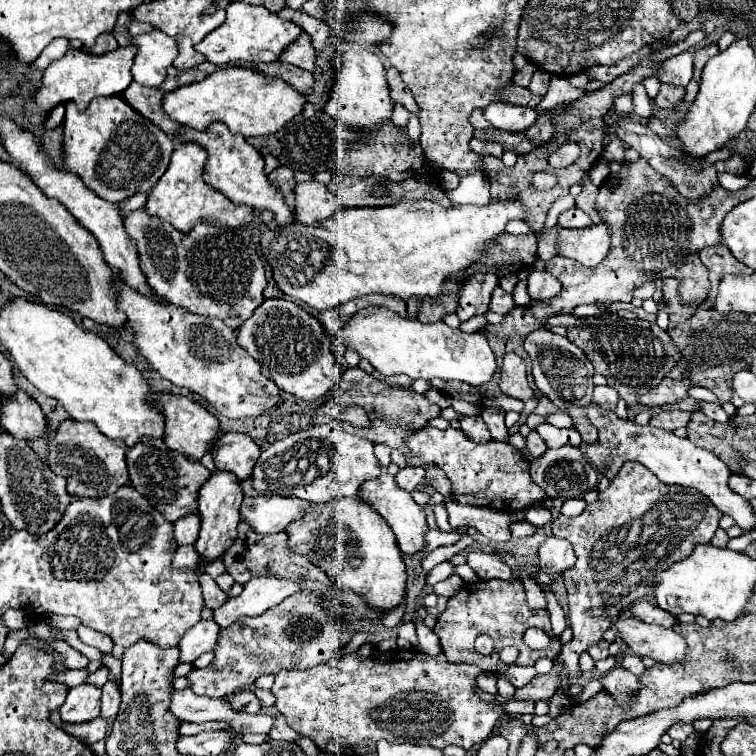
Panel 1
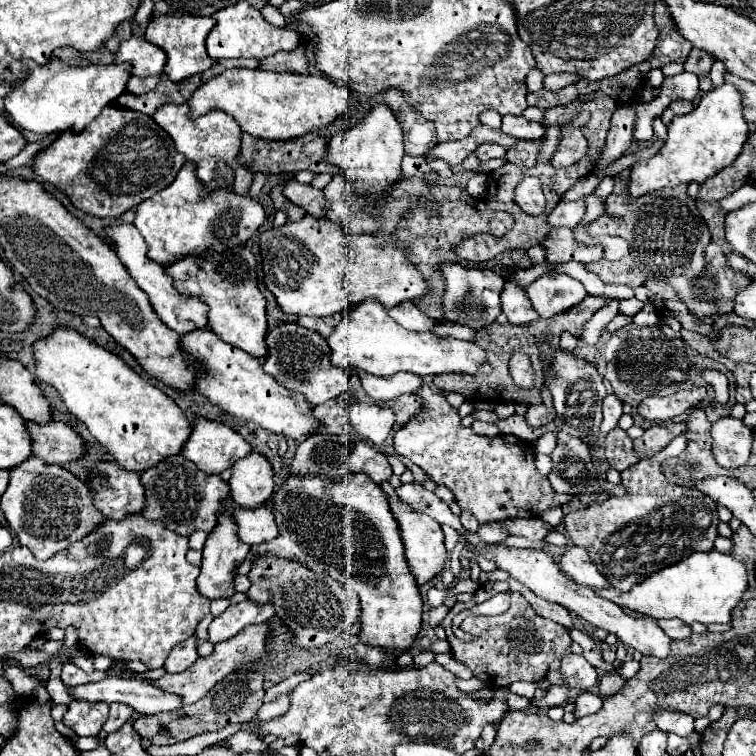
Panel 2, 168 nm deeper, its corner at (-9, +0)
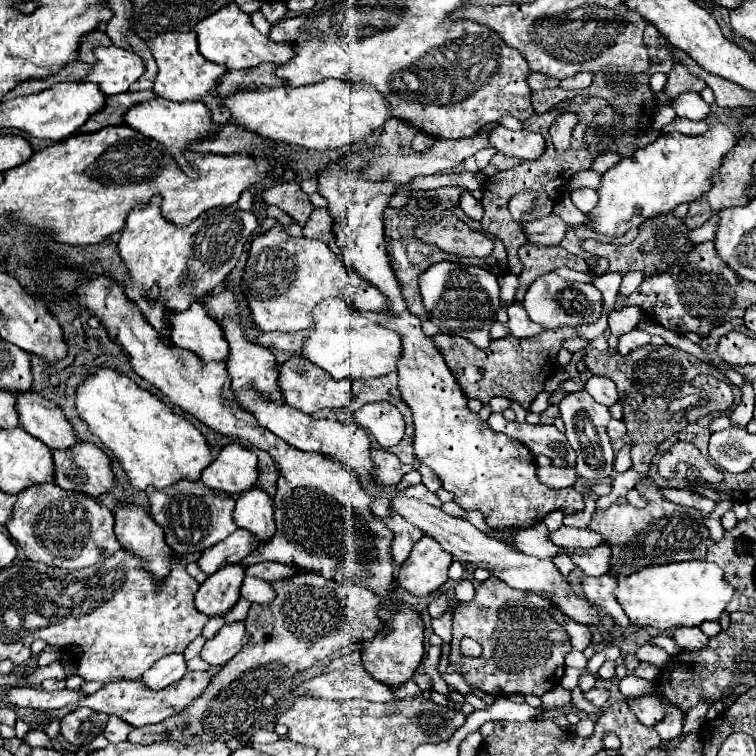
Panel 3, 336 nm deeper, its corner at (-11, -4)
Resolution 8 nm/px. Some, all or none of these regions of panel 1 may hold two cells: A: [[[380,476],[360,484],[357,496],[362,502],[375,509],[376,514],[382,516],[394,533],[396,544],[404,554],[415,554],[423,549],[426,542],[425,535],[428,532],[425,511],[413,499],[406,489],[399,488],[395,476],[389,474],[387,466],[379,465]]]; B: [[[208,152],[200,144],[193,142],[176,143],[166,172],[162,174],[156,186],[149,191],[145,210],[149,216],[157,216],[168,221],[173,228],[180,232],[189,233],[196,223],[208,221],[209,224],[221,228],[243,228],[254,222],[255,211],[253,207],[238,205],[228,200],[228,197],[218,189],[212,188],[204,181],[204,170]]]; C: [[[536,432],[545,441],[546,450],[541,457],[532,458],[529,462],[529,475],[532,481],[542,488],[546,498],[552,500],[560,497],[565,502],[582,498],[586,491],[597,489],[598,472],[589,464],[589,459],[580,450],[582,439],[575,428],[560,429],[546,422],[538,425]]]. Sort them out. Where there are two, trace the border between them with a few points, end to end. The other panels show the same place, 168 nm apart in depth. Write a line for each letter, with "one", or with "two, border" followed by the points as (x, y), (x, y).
A: one
B: one
C: two, border (546, 448), (557, 448), (566, 444), (578, 448)

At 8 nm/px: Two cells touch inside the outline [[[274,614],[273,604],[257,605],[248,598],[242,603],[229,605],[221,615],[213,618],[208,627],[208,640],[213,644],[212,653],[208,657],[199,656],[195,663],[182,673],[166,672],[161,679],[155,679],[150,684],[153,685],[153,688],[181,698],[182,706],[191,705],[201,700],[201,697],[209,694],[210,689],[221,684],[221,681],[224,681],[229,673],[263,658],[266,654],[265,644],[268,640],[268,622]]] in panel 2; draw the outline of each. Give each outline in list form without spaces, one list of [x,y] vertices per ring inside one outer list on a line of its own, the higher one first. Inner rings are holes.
[[[247,598],[242,603],[229,605],[221,615],[213,618],[208,627],[208,640],[213,644],[236,637],[248,625],[268,623],[275,614],[274,605],[257,605]]]
[[[268,623],[248,625],[236,637],[216,643],[208,657],[199,656],[195,663],[182,673],[172,674],[166,672],[161,679],[155,679],[150,684],[153,685],[153,688],[161,689],[165,693],[181,698],[182,706],[191,705],[209,694],[210,689],[213,689],[215,685],[221,684],[221,681],[229,676],[229,673],[233,673],[234,670],[263,658],[266,654],[265,644],[268,640],[268,632]]]

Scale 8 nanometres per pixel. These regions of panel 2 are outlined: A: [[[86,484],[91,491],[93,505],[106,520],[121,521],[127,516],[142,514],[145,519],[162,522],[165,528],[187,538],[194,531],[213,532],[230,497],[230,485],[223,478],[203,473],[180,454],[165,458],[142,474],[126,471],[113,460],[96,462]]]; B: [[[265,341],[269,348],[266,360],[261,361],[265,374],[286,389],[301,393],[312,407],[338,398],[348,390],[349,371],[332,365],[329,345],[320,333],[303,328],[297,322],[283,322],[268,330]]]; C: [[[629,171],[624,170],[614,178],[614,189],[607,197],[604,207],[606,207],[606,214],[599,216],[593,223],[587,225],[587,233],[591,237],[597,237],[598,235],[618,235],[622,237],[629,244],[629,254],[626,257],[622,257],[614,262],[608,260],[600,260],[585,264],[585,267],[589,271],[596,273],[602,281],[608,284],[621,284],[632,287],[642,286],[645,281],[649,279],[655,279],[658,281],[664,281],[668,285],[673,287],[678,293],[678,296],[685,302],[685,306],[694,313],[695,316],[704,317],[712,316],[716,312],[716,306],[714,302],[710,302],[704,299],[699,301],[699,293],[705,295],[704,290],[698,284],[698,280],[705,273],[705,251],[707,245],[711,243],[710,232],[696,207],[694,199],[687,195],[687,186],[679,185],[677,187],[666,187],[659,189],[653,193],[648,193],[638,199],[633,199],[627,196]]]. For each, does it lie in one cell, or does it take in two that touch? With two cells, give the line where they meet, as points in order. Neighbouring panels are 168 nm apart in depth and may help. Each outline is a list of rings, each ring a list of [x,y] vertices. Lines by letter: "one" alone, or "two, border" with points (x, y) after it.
A: two, border (140, 474), (139, 479), (144, 488), (145, 498), (145, 508), (142, 514)
B: one
C: one

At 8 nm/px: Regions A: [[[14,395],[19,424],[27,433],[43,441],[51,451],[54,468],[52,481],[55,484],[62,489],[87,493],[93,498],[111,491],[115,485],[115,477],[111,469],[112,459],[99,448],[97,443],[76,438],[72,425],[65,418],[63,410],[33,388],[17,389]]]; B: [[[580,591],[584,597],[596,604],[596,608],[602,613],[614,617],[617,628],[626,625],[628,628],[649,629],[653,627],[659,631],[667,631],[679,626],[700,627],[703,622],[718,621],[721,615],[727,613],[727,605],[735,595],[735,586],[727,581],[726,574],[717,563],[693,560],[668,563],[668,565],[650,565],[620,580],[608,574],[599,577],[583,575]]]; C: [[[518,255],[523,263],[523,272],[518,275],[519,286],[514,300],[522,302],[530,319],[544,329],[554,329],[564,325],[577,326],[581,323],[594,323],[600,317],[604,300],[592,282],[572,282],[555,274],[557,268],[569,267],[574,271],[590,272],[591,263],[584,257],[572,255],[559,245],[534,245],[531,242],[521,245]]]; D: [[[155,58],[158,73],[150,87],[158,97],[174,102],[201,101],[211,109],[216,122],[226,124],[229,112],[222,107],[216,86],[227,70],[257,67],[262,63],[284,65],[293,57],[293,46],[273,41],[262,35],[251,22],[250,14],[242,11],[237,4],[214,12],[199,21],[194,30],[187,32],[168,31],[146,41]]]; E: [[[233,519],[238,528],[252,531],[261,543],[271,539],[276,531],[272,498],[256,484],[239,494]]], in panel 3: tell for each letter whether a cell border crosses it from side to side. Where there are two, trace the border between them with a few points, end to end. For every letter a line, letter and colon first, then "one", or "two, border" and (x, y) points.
A: two, border (76, 438), (68, 448), (52, 448), (50, 450)
B: two, border (618, 580), (613, 594), (631, 626)
C: two, border (554, 272), (547, 272), (539, 276), (526, 289), (521, 299), (522, 301)
D: two, border (194, 29), (200, 54), (208, 60), (221, 63), (227, 69)
E: one

